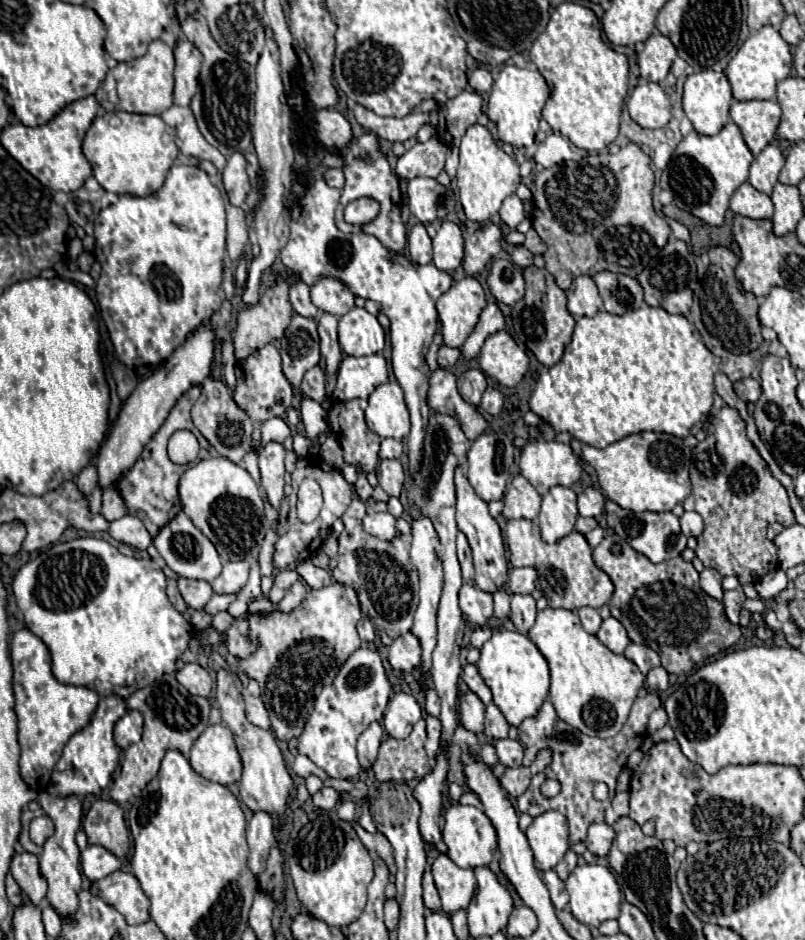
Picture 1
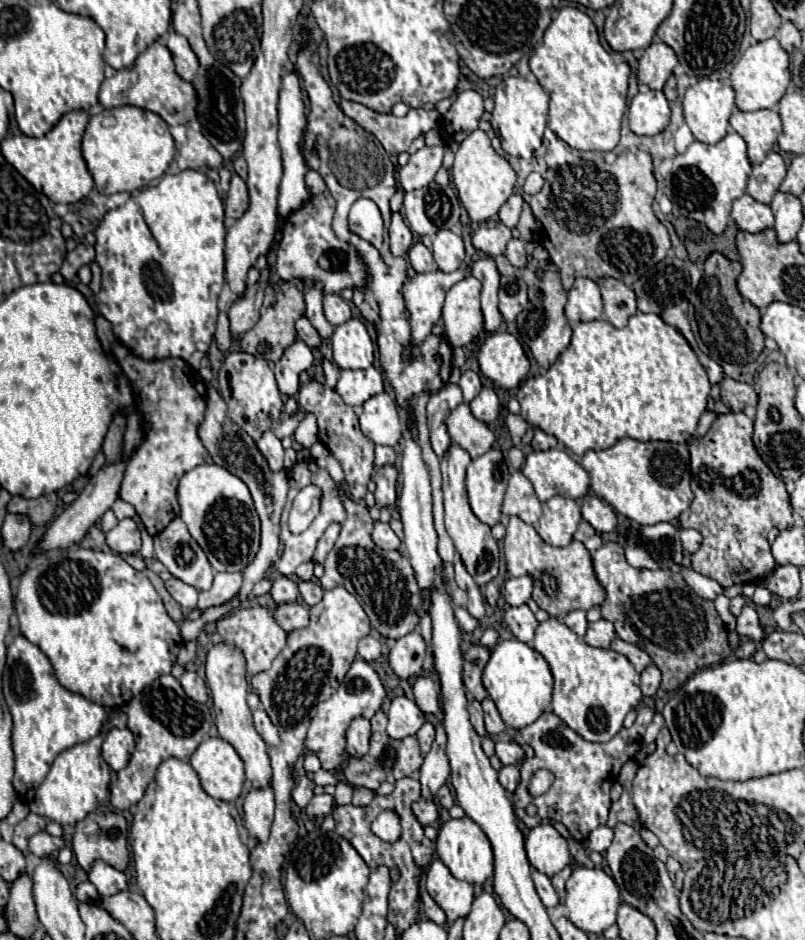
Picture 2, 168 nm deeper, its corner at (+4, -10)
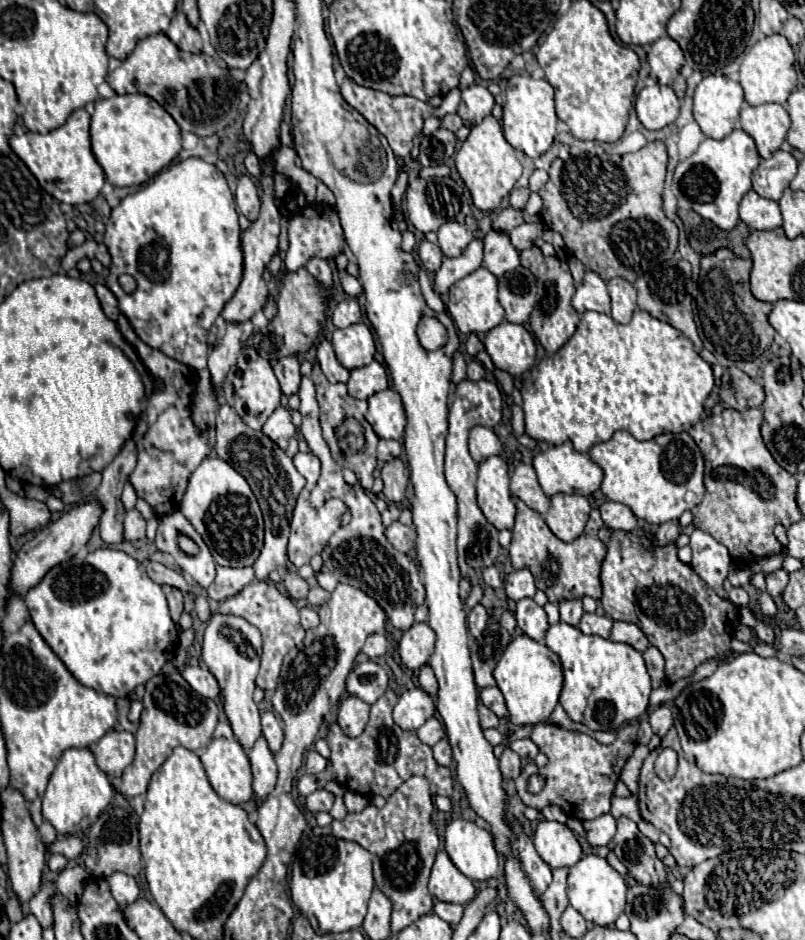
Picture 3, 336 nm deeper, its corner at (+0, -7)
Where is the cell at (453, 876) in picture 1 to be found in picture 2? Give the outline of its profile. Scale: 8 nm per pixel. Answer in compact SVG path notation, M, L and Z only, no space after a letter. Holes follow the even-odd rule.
M440 859L430 863L426 875L426 889L430 897L444 909L448 921L456 921L458 917L466 917L470 913L474 901L470 883L456 879Z

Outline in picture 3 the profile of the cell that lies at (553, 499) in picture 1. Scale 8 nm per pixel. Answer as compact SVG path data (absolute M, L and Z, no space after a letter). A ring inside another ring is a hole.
M556 494L550 498L550 510L544 520L554 536L572 542L584 532L590 510L592 508L584 496Z

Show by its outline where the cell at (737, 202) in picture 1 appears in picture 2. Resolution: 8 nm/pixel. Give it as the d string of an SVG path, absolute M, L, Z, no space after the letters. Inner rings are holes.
M744 193L740 199L734 201L732 219L738 223L742 231L748 233L760 233L768 227L774 227L774 215L770 205L758 203L748 193Z

